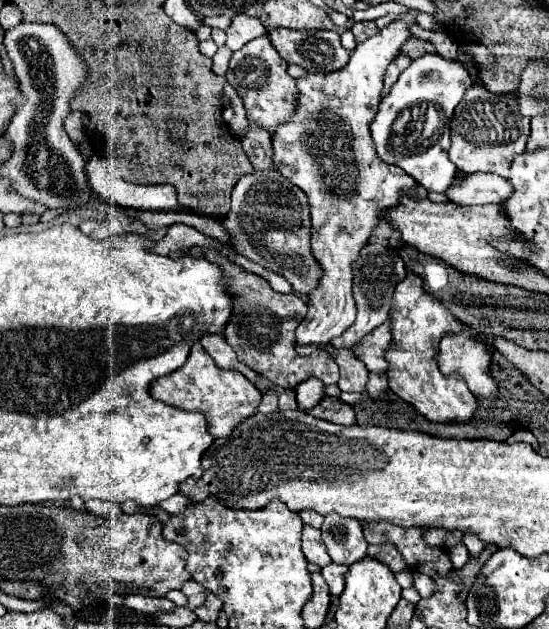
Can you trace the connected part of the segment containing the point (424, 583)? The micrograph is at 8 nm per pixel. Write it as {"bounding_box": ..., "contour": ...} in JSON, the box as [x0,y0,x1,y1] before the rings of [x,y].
{"bounding_box":[412,572,434,598],"contour":[[[412,572],[412,574],[414,574],[414,588],[420,592],[420,596],[424,596],[424,598],[430,596],[434,592],[434,582],[420,572]]]}

